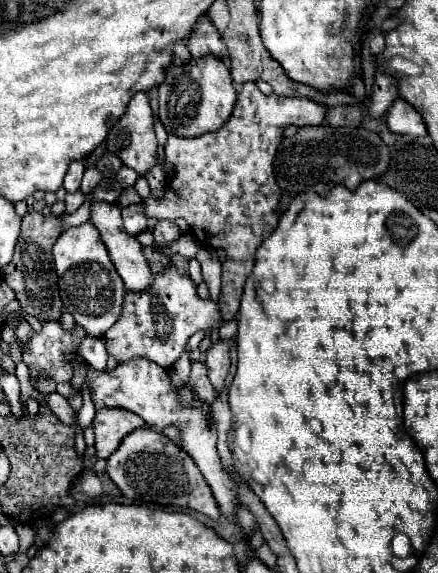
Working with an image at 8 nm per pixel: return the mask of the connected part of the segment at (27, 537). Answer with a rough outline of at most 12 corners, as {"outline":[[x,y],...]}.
{"outline":[[19,526],[21,552],[33,544],[35,530],[29,526]]}

